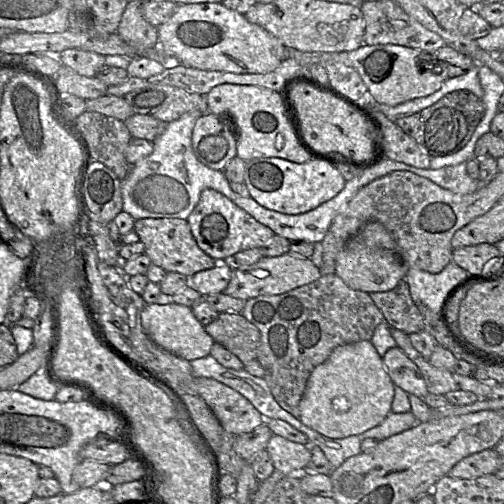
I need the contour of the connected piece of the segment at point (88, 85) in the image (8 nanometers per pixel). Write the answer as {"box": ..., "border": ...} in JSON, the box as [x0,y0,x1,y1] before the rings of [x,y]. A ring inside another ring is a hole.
{"box":[56,66,108,100],"border":[[[61,66],[56,82],[63,95],[75,95],[84,100],[105,96],[108,91],[108,86],[96,76],[81,76],[67,66]]]}

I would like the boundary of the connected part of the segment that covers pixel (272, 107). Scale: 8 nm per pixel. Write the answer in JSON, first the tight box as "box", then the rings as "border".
{"box":[205,83,310,163],"border":[[[224,83],[215,86],[205,97],[208,113],[223,115],[221,118],[228,117],[227,119],[236,124],[236,156],[245,162],[261,157],[276,157],[295,163],[310,160],[295,140],[276,91],[256,85]]]}

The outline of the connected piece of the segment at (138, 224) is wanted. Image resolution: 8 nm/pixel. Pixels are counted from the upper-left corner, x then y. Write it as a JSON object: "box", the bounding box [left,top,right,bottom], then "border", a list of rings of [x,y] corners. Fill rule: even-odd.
{"box":[134,218,216,277],"border":[[[142,218],[135,221],[134,230],[145,246],[145,254],[152,264],[166,272],[177,272],[186,277],[211,269],[216,261],[207,255],[195,241],[187,220],[179,218]]]}

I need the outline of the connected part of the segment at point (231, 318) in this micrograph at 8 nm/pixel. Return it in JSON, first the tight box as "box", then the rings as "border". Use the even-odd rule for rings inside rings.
{"box":[205,312,261,365],"border":[[[222,312],[205,327],[214,342],[236,355],[245,365],[257,359],[261,335],[241,313]]]}

